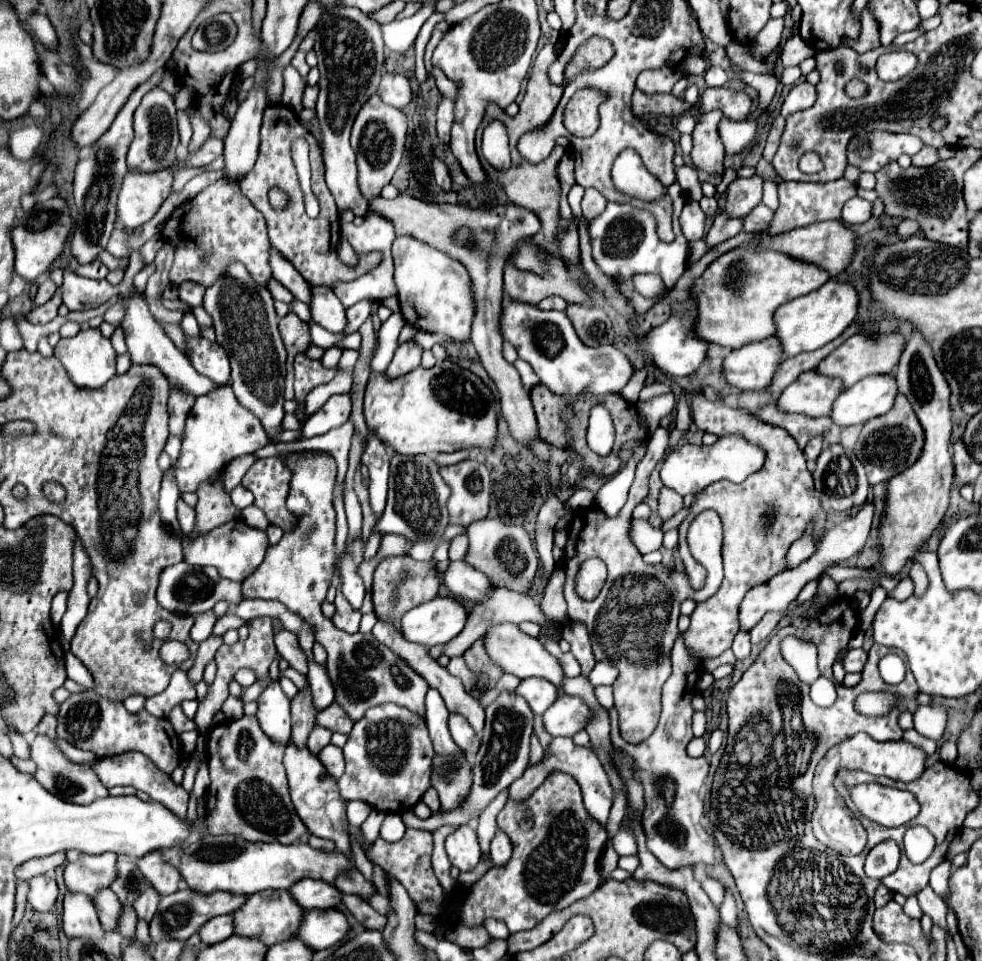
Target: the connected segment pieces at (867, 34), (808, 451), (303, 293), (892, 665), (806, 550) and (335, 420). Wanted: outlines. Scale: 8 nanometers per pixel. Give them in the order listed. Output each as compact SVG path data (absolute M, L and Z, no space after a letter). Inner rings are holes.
M864 9L862 15L862 29L860 29L860 37L856 41L850 41L850 37L842 39L842 45L848 45L852 49L856 49L856 53L866 53L870 49L880 47L880 35L878 35L878 23L874 21L872 13L868 13L868 9Z
M812 437L812 439L808 441L808 445L806 445L806 449L804 449L804 455L806 455L806 461L808 461L808 467L810 467L810 469L814 467L816 459L818 459L818 455L820 455L820 451L822 451L822 445L824 445L822 437Z
M270 247L270 267L272 267L272 277L276 277L296 299L300 299L304 303L310 303L310 299L312 299L310 283L274 247Z
M890 653L890 655L880 659L878 669L880 669L880 675L882 675L883 680L886 683L892 683L892 685L898 685L906 675L906 665L894 653Z
M804 533L804 537L800 539L800 541L794 541L792 543L792 547L790 547L790 551L788 551L788 565L790 567L796 567L796 565L800 565L802 561L806 561L810 555L812 555L812 551L816 549L816 545L812 543L812 539L810 539L812 535L806 535Z
M332 395L304 425L302 437L314 437L340 427L350 417L350 395Z

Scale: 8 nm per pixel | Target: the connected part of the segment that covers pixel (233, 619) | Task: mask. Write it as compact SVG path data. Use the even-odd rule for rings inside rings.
M230 611L230 613L226 613L224 617L220 617L220 619L216 621L212 635L224 635L228 629L238 629L238 627L242 627L242 625L248 625L248 621L240 619L236 613Z

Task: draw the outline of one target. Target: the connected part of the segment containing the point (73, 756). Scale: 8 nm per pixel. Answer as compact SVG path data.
M58 741L58 745L60 745L62 753L64 753L70 761L74 761L74 763L86 763L86 765L92 765L92 761L98 761L98 759L100 759L100 757L94 755L92 751L80 751L80 749L76 749L74 745L64 743L64 741Z

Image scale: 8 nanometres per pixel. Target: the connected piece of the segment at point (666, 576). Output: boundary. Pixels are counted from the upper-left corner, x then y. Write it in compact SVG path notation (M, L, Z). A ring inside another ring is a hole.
M658 429L654 433L654 437L648 443L648 451L646 457L640 461L638 469L636 469L636 477L634 483L630 487L630 495L626 505L620 509L620 513L616 517L608 517L598 505L586 507L586 509L578 509L570 521L568 527L568 541L564 547L564 571L566 571L566 583L564 583L564 597L568 603L568 619L570 621L580 621L588 627L590 633L590 641L592 641L592 649L598 661L610 661L618 667L620 675L614 681L614 707L618 711L620 717L620 733L626 741L630 743L640 743L644 741L658 725L658 717L660 717L660 695L662 695L662 685L666 683L668 675L672 673L672 665L670 665L670 649L678 637L678 615L680 615L680 603L688 597L694 595L690 583L688 583L688 575L686 573L676 573L672 569L660 569L656 565L646 565L642 561L640 551L636 549L636 545L630 539L630 521L632 521L632 511L638 503L642 503L648 495L648 479L650 473L654 471L656 463L664 457L668 447L668 431L666 429ZM590 557L600 557L606 567L608 567L608 581L604 585L604 589L600 591L600 595L594 601L584 601L576 595L574 591L574 579L576 579L576 571L580 567L580 563L584 559Z

